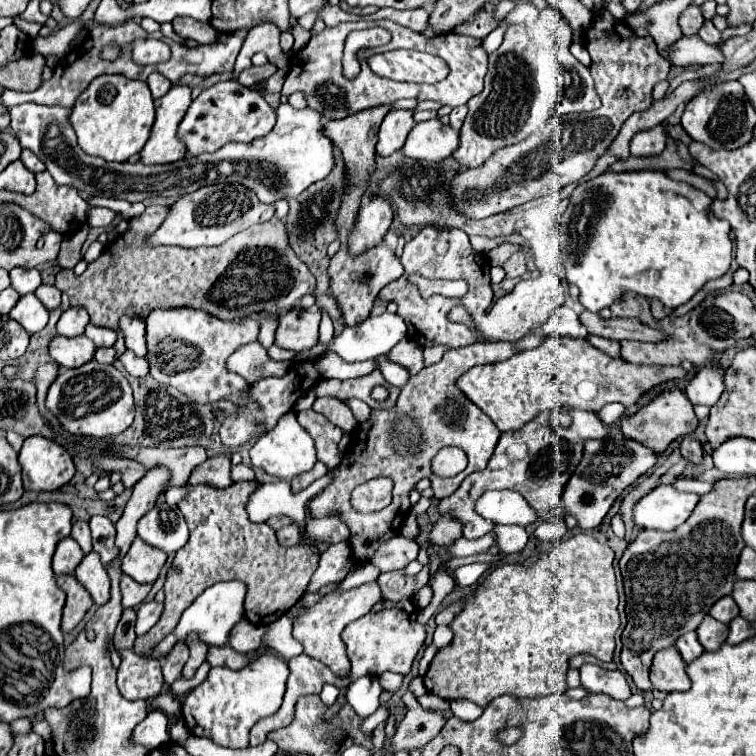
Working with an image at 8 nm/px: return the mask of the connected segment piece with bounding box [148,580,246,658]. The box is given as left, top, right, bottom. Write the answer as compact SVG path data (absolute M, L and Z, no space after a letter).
M220 582L220 584L214 584L210 588L206 588L190 608L186 608L186 612L182 614L178 626L174 628L172 634L168 634L156 648L154 652L148 656L148 658L160 658L164 654L170 652L170 648L178 642L178 640L184 640L190 632L198 632L200 634L200 640L204 640L206 644L210 646L224 646L228 642L228 634L230 630L244 618L244 596L246 596L246 586L242 582Z

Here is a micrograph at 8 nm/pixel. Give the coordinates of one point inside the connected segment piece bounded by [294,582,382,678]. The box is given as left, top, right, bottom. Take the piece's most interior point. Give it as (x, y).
(319, 628)

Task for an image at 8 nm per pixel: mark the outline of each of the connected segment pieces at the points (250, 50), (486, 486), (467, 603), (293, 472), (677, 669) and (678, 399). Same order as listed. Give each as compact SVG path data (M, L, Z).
M270 22L258 24L254 30L250 30L250 34L244 40L244 46L242 46L242 50L238 54L238 60L234 64L234 80L238 79L242 70L248 68L250 58L256 52L264 52L268 56L268 60L280 70L286 70L288 64L290 64L288 54L282 52L282 48L280 48L280 30L278 30L278 26L274 26Z
M572 410L570 414L572 414L572 426L566 430L566 438L556 436L550 424L552 418L550 412L540 412L532 422L528 422L524 428L516 432L504 432L498 440L498 446L488 466L482 472L470 474L452 496L440 500L438 512L450 514L454 520L458 520L464 526L464 536L468 540L474 540L488 534L494 528L494 522L486 522L482 516L474 512L476 500L486 490L504 490L504 488L518 490L534 510L538 512L554 510L560 504L568 478L574 474L576 466L582 460L582 442L588 438L604 438L608 432L608 426L604 426L594 412Z
M578 534L548 552L540 552L538 562L532 568L506 564L492 570L484 584L464 600L464 610L450 624L454 640L434 656L424 676L428 692L434 692L444 700L470 700L484 708L504 694L520 700L564 694L568 688L568 660L576 654L592 654L602 662L612 662L614 634L620 626L612 560L614 552L610 546L600 544L590 534Z
M288 412L278 420L278 424L270 432L262 434L258 438L258 442L250 448L250 460L252 460L254 468L262 468L270 476L292 480L298 474L308 472L308 470L314 468L316 448L314 448L314 440L310 438L310 434L298 424L296 414Z
M674 646L660 650L654 656L652 670L650 670L650 682L654 688L672 692L672 690L688 690L690 678L686 674L686 662L678 654Z
M678 386L664 390L654 400L650 400L646 406L642 406L636 414L632 414L620 422L620 428L626 436L638 440L640 444L652 448L658 454L662 454L670 446L670 442L674 442L678 436L692 434L696 430L696 426L698 426L698 418L694 414L692 402L686 398L686 394Z

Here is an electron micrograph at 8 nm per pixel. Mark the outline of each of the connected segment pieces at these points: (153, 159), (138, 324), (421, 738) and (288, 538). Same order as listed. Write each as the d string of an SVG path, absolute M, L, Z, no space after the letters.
M174 84L168 94L156 100L156 122L150 140L140 152L144 164L168 164L184 158L186 146L178 138L178 122L182 122L190 102L192 88L184 84Z
M122 316L120 318L120 330L126 340L126 348L132 350L136 356L146 356L146 330L142 318Z
M406 692L402 696L402 700L408 708L408 714L398 724L390 742L384 744L384 750L388 750L388 752L420 750L422 746L426 746L426 742L430 742L434 736L438 736L438 732L446 724L446 718L442 714L424 710L412 692Z
M290 524L290 526L282 528L282 530L278 530L276 536L278 536L278 542L282 546L296 546L296 544L302 542L302 534L300 534L300 530L298 530L296 524Z

